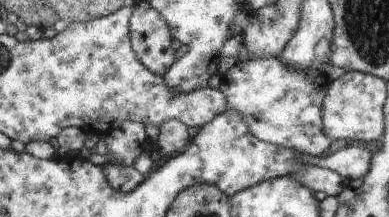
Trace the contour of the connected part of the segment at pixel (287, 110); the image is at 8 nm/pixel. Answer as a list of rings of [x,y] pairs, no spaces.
[[[256,58],[239,60],[236,64],[221,71],[219,90],[224,94],[228,110],[242,114],[249,130],[260,140],[285,148],[294,148],[308,155],[326,155],[335,148],[323,130],[323,101],[328,93],[330,79],[320,70],[291,70],[279,58]]]

